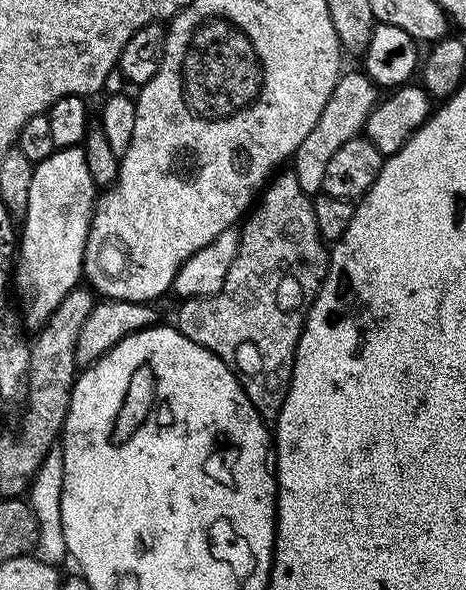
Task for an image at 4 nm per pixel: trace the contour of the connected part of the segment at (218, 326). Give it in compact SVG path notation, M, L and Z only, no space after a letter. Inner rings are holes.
M285 173L282 179L276 179L268 184L270 187L261 205L254 206L251 214L244 220L245 228L240 228L239 249L235 253L235 261L231 261L231 269L227 269L227 281L223 281L223 289L219 289L219 293L214 295L184 300L175 320L175 326L183 333L183 337L203 345L233 370L251 405L255 405L261 418L266 421L276 420L283 409L289 379L293 376L293 362L297 356L301 330L305 328L305 319L309 315L313 299L329 272L330 252L326 240L321 238L315 225L312 198L305 194L297 178L291 173Z

